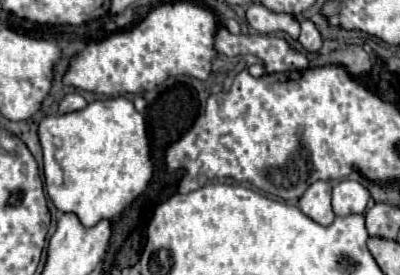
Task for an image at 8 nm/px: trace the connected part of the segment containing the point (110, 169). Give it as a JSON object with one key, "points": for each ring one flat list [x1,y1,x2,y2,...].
{"points":[[126,97,94,101,74,113,48,115,38,125,38,137,44,153,44,179,48,197,58,211,74,213,84,227,92,227,102,219,112,221,150,183,152,161,146,137,146,123,144,117,134,109,132,101,128,101]]}

